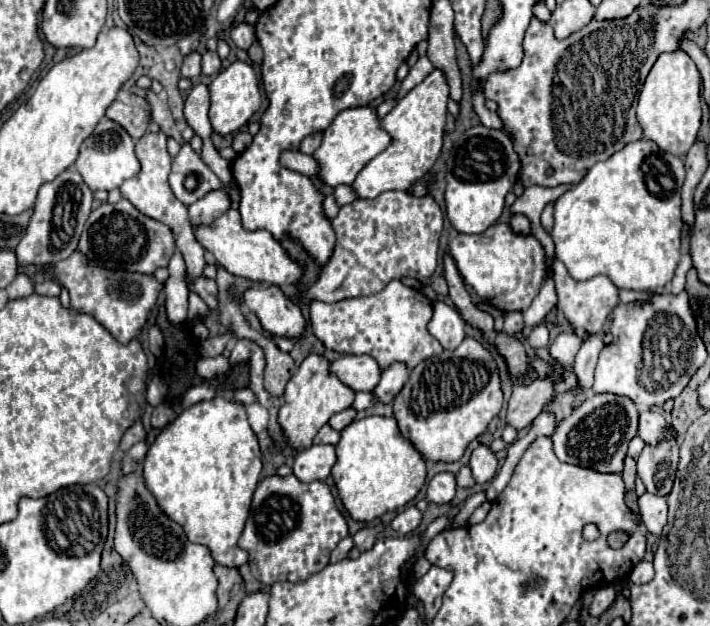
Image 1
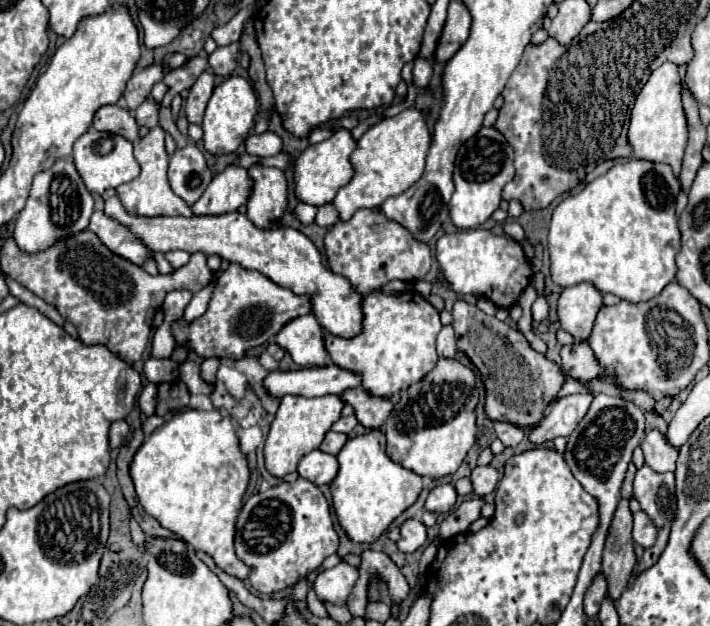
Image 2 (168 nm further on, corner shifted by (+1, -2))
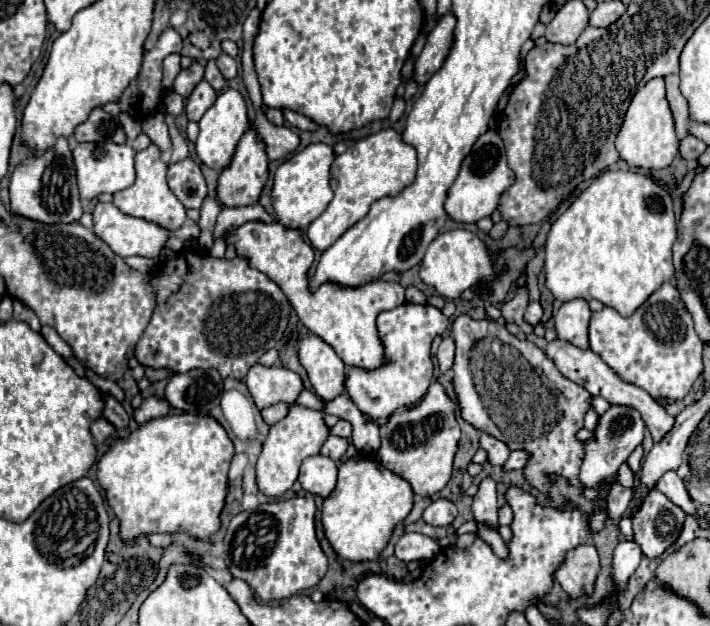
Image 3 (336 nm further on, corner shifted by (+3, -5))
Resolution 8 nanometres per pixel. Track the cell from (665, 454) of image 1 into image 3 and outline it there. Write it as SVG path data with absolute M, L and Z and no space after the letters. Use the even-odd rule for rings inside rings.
M652 490L652 494L648 494L648 498L644 500L644 506L636 512L636 518L632 518L634 538L636 538L636 544L640 546L642 554L650 560L660 558L680 536L684 518L686 518L686 514L676 504L672 504L668 498L664 498L664 494L660 494L658 490Z

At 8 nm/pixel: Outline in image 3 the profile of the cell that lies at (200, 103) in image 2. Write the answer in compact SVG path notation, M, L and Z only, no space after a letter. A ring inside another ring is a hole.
M202 80L194 92L186 98L186 116L188 120L194 120L198 122L202 118L202 114L216 102L216 90L206 82Z

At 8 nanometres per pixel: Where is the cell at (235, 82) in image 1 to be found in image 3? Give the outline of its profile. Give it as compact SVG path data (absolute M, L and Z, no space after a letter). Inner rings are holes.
M232 88L224 90L218 96L218 100L214 102L214 106L202 116L202 120L198 124L200 124L200 134L198 134L198 140L196 140L196 154L198 154L200 162L204 166L212 168L212 170L228 168L238 140L242 138L242 134L250 126L248 112L246 112L246 102L244 102L242 94L238 90L232 90Z

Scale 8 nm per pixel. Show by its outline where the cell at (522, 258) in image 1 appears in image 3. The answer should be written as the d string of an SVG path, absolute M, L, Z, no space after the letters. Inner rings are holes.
M450 230L438 234L432 244L428 246L422 262L420 262L420 278L424 284L434 286L440 296L444 298L458 298L466 288L472 288L480 282L488 282L494 278L494 262L488 254L482 240L468 230Z

